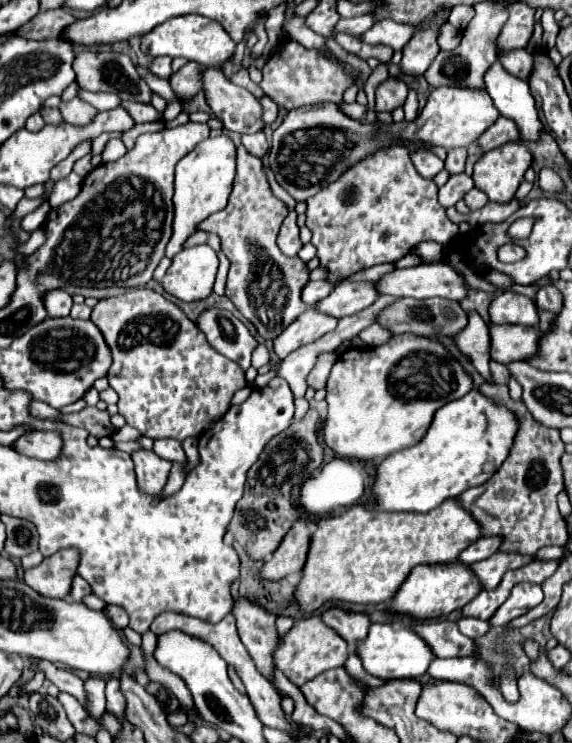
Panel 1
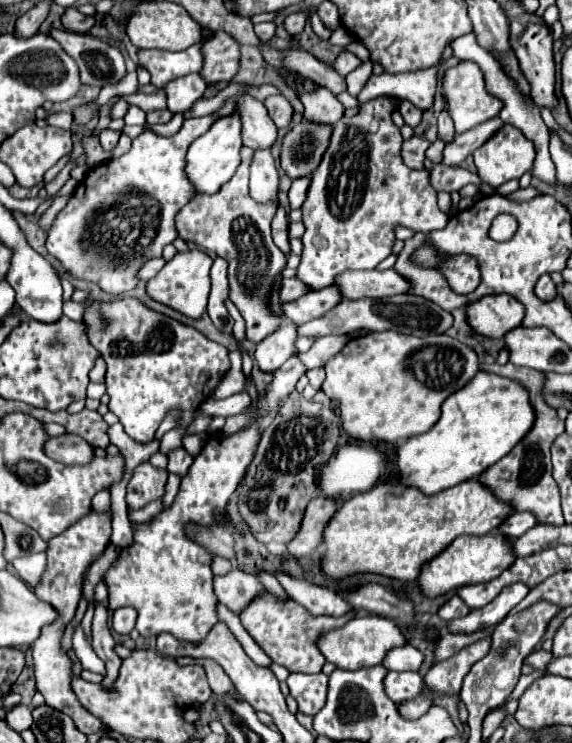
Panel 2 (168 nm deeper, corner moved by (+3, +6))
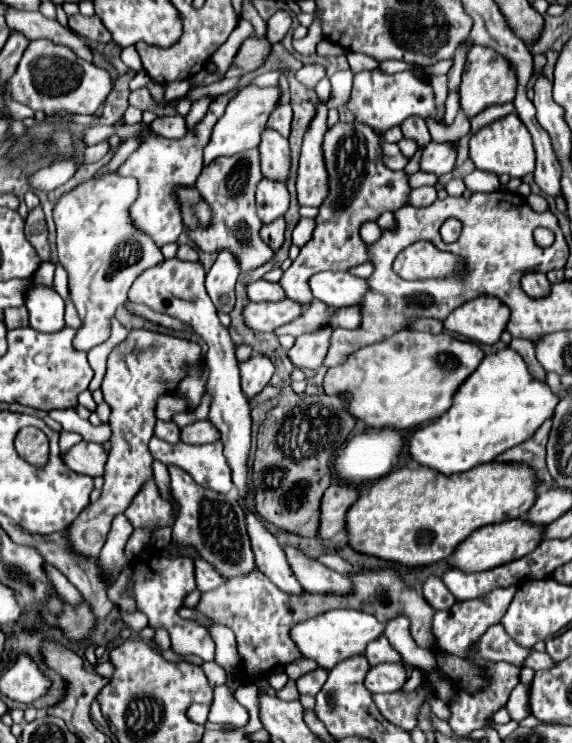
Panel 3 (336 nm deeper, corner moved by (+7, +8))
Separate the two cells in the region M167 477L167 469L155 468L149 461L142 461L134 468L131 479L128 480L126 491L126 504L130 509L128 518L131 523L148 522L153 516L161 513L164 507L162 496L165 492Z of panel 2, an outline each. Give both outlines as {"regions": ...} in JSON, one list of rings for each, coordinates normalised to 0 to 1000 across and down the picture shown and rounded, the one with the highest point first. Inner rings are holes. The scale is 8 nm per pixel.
{"regions":[[[[260,620],[243,623],[222,651],[220,678],[227,688],[245,686],[266,673],[283,670],[292,642],[292,631],[271,630]]],[[[285,669],[266,673],[266,676],[257,677],[253,682],[245,684],[245,686],[226,688],[226,700],[229,704],[248,704],[259,703],[267,694],[281,690],[285,686]]]]}

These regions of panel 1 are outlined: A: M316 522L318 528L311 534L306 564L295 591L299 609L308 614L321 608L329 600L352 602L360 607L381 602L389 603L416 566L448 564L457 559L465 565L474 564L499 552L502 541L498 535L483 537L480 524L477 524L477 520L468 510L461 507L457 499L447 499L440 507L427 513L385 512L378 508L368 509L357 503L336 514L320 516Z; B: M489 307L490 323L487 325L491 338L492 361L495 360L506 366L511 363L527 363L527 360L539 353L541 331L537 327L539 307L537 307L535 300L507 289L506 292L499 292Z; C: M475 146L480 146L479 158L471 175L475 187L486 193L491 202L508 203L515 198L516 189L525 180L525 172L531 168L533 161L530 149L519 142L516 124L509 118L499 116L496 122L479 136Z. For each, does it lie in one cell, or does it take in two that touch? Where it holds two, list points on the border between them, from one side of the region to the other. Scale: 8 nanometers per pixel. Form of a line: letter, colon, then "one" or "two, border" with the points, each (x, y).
A: two, border (483, 537), (479, 537), (472, 542), (457, 558)
B: two, border (490, 323), (514, 323), (536, 327)
C: two, border (518, 141), (508, 141), (488, 151), (480, 152)

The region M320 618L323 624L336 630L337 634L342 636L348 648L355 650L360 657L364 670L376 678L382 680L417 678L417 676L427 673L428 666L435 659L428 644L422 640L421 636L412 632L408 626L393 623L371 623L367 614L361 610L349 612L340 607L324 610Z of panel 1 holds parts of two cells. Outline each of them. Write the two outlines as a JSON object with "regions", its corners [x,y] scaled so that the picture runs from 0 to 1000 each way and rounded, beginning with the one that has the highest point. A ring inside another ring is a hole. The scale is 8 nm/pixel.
{"regions":[[[[594,817],[566,821],[559,832],[565,840],[598,856],[612,873],[621,871],[622,864],[640,859],[649,840],[642,826],[631,821],[610,824]]],[[[649,838],[640,859],[622,864],[617,875],[629,884],[636,902],[668,915],[729,913],[747,906],[748,896],[760,887],[736,856],[729,856],[713,843],[687,838]]]]}

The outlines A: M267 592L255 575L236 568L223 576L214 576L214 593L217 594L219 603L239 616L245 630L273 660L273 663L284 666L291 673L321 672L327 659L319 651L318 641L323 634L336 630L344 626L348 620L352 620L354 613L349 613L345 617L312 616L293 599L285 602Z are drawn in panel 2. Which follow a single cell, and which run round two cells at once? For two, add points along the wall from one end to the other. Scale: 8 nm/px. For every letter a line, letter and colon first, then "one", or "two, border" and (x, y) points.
A: two, border (266, 593), (257, 597), (239, 616)

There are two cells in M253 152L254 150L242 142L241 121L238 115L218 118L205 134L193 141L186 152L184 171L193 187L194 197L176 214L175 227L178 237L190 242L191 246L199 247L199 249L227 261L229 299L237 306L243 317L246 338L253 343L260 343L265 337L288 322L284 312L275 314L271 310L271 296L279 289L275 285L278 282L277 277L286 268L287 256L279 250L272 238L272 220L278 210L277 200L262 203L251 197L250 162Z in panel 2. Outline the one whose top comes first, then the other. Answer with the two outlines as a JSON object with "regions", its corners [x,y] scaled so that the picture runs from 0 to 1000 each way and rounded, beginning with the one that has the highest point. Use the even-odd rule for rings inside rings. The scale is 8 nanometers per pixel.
{"regions":[[[[416,155],[381,159],[358,180],[332,194],[325,205],[322,230],[337,252],[339,264],[379,261],[392,248],[400,246],[418,223],[425,195]]],[[[425,195],[418,223],[407,240],[400,241],[400,246],[392,248],[388,256],[381,256],[379,261],[336,265],[336,269],[308,288],[306,306],[311,319],[332,326],[334,331],[348,332],[348,335],[364,338],[372,345],[383,345],[397,351],[400,358],[397,363],[400,402],[414,412],[421,427],[425,427],[430,455],[442,462],[455,462],[463,454],[503,433],[497,420],[491,419],[491,423],[481,423],[474,417],[474,398],[477,393],[488,389],[481,384],[486,380],[484,373],[500,361],[502,345],[488,336],[476,320],[476,296],[486,283],[484,269],[458,273],[439,265],[437,218],[442,205],[444,202]]]]}

